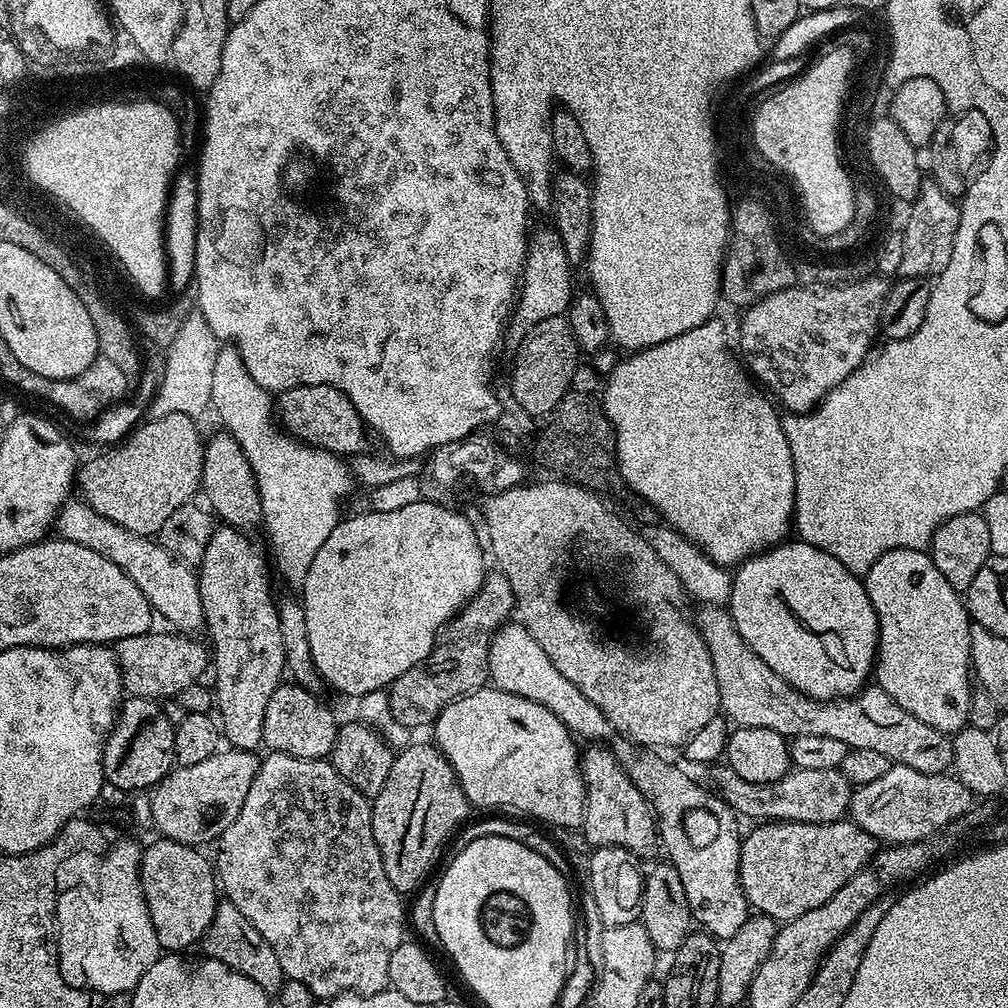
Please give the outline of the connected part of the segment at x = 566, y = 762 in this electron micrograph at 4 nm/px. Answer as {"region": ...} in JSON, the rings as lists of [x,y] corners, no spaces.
{"region":[[[485,686],[475,688],[472,692],[467,692],[465,696],[459,696],[457,700],[451,700],[449,704],[438,713],[434,723],[431,725],[431,739],[434,741],[444,759],[448,761],[448,765],[454,770],[454,774],[458,778],[458,782],[462,786],[462,790],[466,794],[469,805],[480,808],[492,808],[488,810],[496,810],[501,804],[504,808],[517,808],[525,817],[531,818],[533,821],[545,820],[548,824],[557,824],[560,828],[576,828],[579,829],[584,823],[584,774],[580,771],[581,753],[576,752],[577,741],[574,739],[567,726],[559,720],[550,710],[546,710],[546,706],[542,706],[538,702],[534,702],[530,698],[522,698],[518,694],[510,694],[503,692],[502,689],[495,686]]]}

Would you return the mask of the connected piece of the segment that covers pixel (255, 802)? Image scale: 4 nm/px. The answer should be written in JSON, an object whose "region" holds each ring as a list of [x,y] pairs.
{"region":[[[269,751],[260,762],[258,774],[254,774],[254,782],[250,782],[250,791],[238,810],[238,818],[230,822],[218,843],[215,845],[214,871],[218,877],[219,887],[223,895],[238,910],[242,910],[246,922],[266,938],[270,950],[274,950],[274,958],[278,958],[278,966],[282,966],[285,977],[294,982],[302,982],[306,990],[317,1001],[328,1000],[332,996],[340,996],[343,992],[357,992],[363,996],[378,994],[389,987],[390,954],[405,943],[404,924],[406,928],[406,904],[401,893],[386,878],[386,870],[382,862],[382,854],[378,850],[378,842],[372,829],[372,805],[369,797],[363,796],[350,782],[346,782],[336,773],[334,766],[327,760],[311,760],[310,758],[294,758],[285,752]]]}

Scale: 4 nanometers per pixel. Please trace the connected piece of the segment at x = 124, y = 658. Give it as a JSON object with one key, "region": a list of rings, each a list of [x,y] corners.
{"region":[[[149,630],[115,641],[114,651],[120,667],[120,682],[128,696],[141,696],[147,700],[164,702],[167,696],[179,697],[186,686],[197,683],[210,668],[210,652],[203,639],[175,630],[156,632]]]}

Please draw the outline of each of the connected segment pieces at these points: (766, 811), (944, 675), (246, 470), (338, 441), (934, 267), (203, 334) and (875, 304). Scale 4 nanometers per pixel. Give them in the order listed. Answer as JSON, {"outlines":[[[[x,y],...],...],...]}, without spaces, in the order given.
{"outlines":[[[[724,762],[717,763],[711,772],[713,782],[720,787],[716,787],[719,797],[741,817],[749,816],[752,822],[793,820],[807,824],[825,824],[845,819],[852,806],[854,785],[842,775],[839,768],[806,770],[793,767],[785,776],[769,784],[746,782],[746,778],[738,778],[738,774],[734,774],[734,770]]],[[[899,548],[898,550],[890,550],[886,554],[882,554],[878,558],[878,562],[874,562],[874,566],[868,568],[868,575],[863,577],[863,582],[864,588],[868,591],[870,602],[876,611],[876,621],[880,631],[880,643],[876,645],[876,662],[874,665],[875,683],[882,690],[886,690],[886,694],[890,694],[890,698],[894,698],[894,702],[898,702],[898,706],[902,706],[902,710],[907,710],[909,714],[914,714],[914,718],[918,718],[918,722],[926,722],[926,726],[934,726],[934,730],[945,734],[959,732],[961,728],[968,724],[968,711],[970,710],[970,702],[974,695],[974,680],[970,675],[970,665],[972,662],[970,630],[972,629],[972,624],[970,623],[968,610],[961,593],[956,592],[954,586],[950,586],[950,582],[946,582],[946,578],[942,578],[938,566],[934,566],[931,555],[924,550]]],[[[225,430],[218,431],[217,436],[208,436],[204,445],[204,469],[202,470],[202,496],[208,499],[207,507],[217,517],[221,516],[225,525],[241,530],[252,530],[263,518],[262,502],[259,488],[255,482],[254,470],[246,460],[242,446]]],[[[303,384],[284,389],[278,396],[278,420],[289,436],[315,448],[336,453],[341,458],[352,458],[363,453],[367,449],[364,447],[368,444],[368,436],[370,440],[369,429],[354,402],[350,402],[342,390],[325,384]]],[[[928,182],[921,187],[915,200],[911,201],[908,221],[902,225],[902,266],[899,275],[921,278],[939,277],[946,266],[950,266],[950,253],[954,251],[954,238],[958,234],[960,206],[953,197],[944,193],[939,186]]],[[[188,319],[187,323],[184,323],[183,332],[180,332],[179,339],[172,348],[168,378],[164,381],[163,391],[160,392],[153,409],[158,417],[165,417],[166,414],[186,414],[200,418],[204,411],[209,411],[215,356],[220,349],[221,345],[210,326],[206,326],[206,320]]],[[[872,274],[852,283],[821,287],[821,292],[800,287],[783,288],[757,304],[747,305],[740,320],[739,351],[747,371],[792,414],[811,412],[827,392],[837,388],[845,378],[854,374],[854,370],[862,367],[873,351],[872,339],[878,336],[880,311],[890,284],[887,279]]]]}

